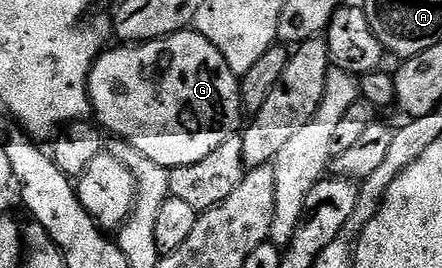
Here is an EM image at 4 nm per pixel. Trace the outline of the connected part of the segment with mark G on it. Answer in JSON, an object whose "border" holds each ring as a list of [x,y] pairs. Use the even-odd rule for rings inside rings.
{"border":[[[187,30],[171,36],[163,36],[161,40],[147,40],[133,46],[118,47],[122,48],[114,48],[111,52],[109,50],[103,51],[90,71],[90,107],[93,115],[95,117],[98,115],[96,117],[97,123],[109,135],[111,132],[112,135],[119,136],[122,142],[136,149],[140,154],[144,154],[144,158],[171,169],[180,166],[192,166],[203,158],[208,158],[208,154],[212,154],[212,150],[224,146],[224,142],[231,139],[239,131],[240,125],[243,123],[242,116],[244,117],[240,80],[230,69],[228,62],[224,62],[224,54],[220,54],[220,50],[216,50],[216,46],[212,46],[212,42],[208,42],[208,38],[204,38],[200,33],[193,30]]]}

